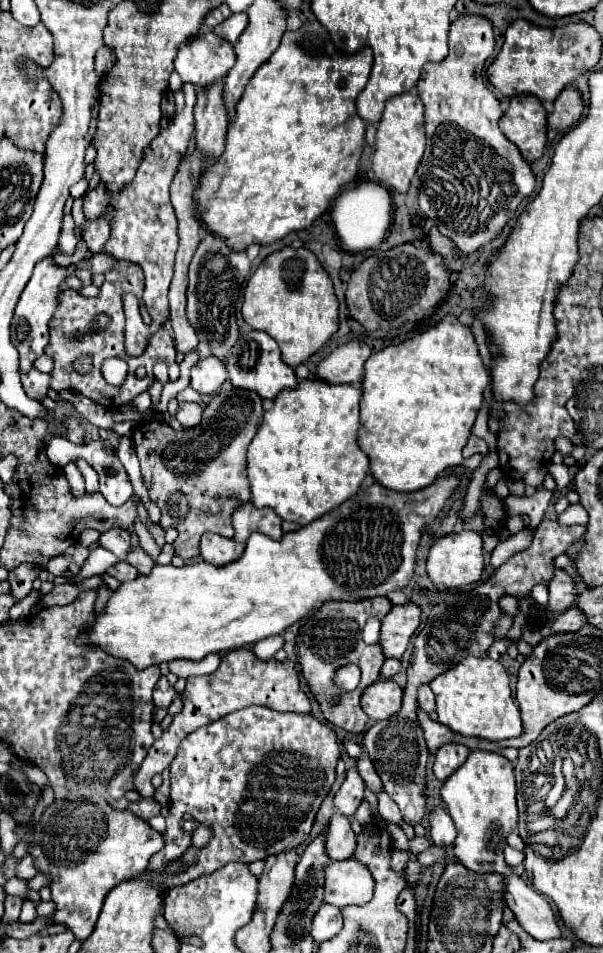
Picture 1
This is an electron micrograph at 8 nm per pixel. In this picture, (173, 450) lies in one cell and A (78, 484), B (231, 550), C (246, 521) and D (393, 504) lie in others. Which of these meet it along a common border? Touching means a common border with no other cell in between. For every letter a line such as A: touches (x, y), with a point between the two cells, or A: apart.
A: apart
B: touches (210, 532)
C: touches (232, 513)
D: touches (191, 560)

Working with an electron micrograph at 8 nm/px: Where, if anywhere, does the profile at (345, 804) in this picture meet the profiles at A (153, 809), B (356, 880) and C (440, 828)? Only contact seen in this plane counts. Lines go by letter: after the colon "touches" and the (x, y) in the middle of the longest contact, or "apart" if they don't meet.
A: apart
B: apart
C: apart

